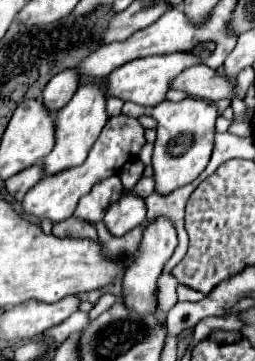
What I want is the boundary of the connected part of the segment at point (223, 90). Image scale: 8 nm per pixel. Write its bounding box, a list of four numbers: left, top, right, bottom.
[169,64,235,104]

